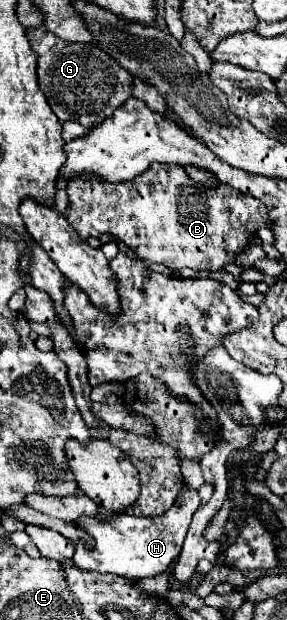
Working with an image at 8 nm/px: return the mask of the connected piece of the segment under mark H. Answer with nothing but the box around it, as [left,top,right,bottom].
[73,486,201,580]

